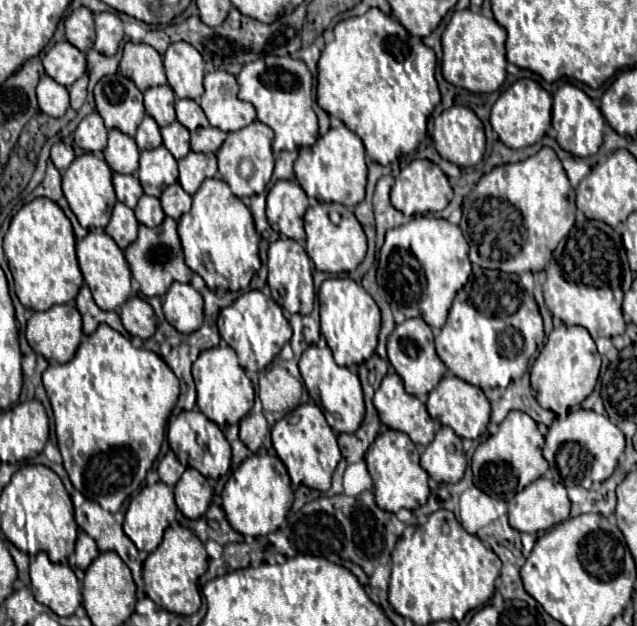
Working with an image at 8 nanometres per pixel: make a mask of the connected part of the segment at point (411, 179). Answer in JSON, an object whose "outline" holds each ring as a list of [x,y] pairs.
{"outline":[[[413,160],[391,188],[391,204],[405,216],[439,212],[451,198],[453,188],[447,176],[431,160]]]}

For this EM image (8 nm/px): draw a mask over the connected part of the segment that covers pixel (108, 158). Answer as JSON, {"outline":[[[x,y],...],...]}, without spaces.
{"outline":[[[117,128],[109,130],[109,142],[103,150],[103,158],[113,172],[133,174],[139,168],[139,148],[135,140]]]}

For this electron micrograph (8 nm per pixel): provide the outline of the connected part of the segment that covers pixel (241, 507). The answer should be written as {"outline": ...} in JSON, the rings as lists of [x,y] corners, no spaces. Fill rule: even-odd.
{"outline":[[[249,456],[245,458],[237,470],[233,470],[229,482],[223,488],[223,510],[229,524],[249,536],[265,536],[275,532],[293,504],[293,488],[287,474],[287,468],[277,456]]]}

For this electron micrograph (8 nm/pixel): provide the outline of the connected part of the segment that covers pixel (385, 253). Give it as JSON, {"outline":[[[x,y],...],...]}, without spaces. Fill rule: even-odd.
{"outline":[[[416,215],[411,222],[387,232],[381,248],[381,260],[387,260],[387,266],[385,272],[383,266],[377,270],[379,286],[385,288],[387,300],[407,318],[423,318],[431,328],[441,328],[457,290],[463,288],[472,273],[467,250],[469,246],[459,226],[445,218]]]}

